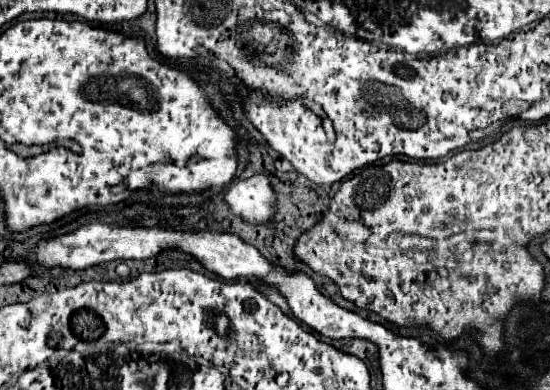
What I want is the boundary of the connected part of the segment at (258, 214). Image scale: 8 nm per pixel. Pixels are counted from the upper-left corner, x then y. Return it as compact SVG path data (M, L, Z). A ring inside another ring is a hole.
M262 173L234 183L234 187L230 187L226 193L226 201L230 203L234 215L254 225L266 223L276 213L276 195L268 177Z

